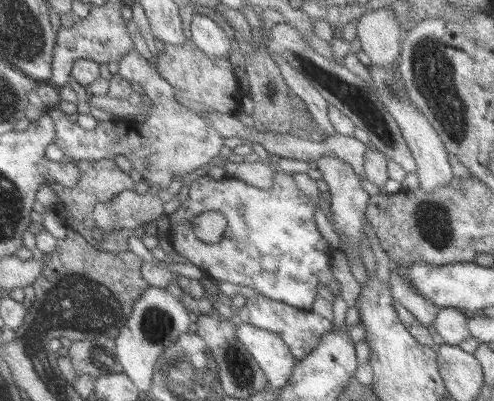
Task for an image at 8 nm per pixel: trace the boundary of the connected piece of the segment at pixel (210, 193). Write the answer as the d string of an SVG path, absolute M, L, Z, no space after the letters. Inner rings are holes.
M274 172L272 183L271 188L259 189L228 176L215 181L207 175L191 181L186 199L168 215L169 243L187 262L201 268L203 273L217 282L251 286L255 292L267 299L309 311L313 307L313 298L317 295L318 283L327 287L333 295L341 293L339 283L333 277L329 260L329 250L332 248L315 227L313 203L297 189L291 174ZM209 210L219 212L225 220L223 233L215 243L203 243L195 239L195 235L191 233L193 216Z

